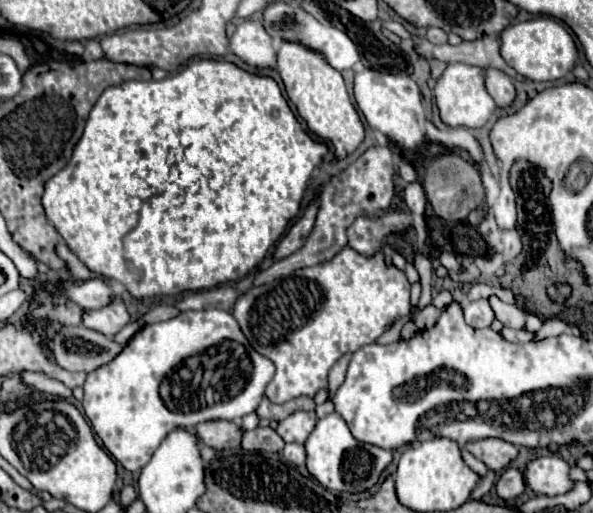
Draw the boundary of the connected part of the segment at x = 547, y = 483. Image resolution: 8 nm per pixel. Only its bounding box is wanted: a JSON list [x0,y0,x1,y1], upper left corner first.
[524,457,572,495]

